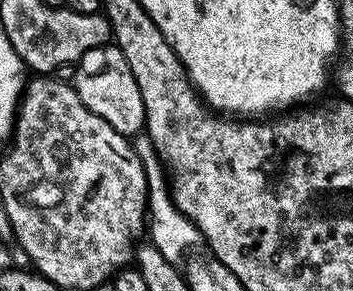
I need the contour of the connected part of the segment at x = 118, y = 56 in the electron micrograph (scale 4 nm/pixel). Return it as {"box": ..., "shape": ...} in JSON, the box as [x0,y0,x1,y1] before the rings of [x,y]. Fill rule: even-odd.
{"box":[71,43,145,135],"shape":[[[110,43],[97,49],[87,51],[75,66],[77,74],[71,77],[71,84],[76,89],[79,99],[95,115],[107,119],[115,131],[126,135],[137,135],[145,128],[145,108],[143,95],[139,95],[139,83],[135,83],[135,75],[131,75],[131,67],[127,67],[127,59]]]}

